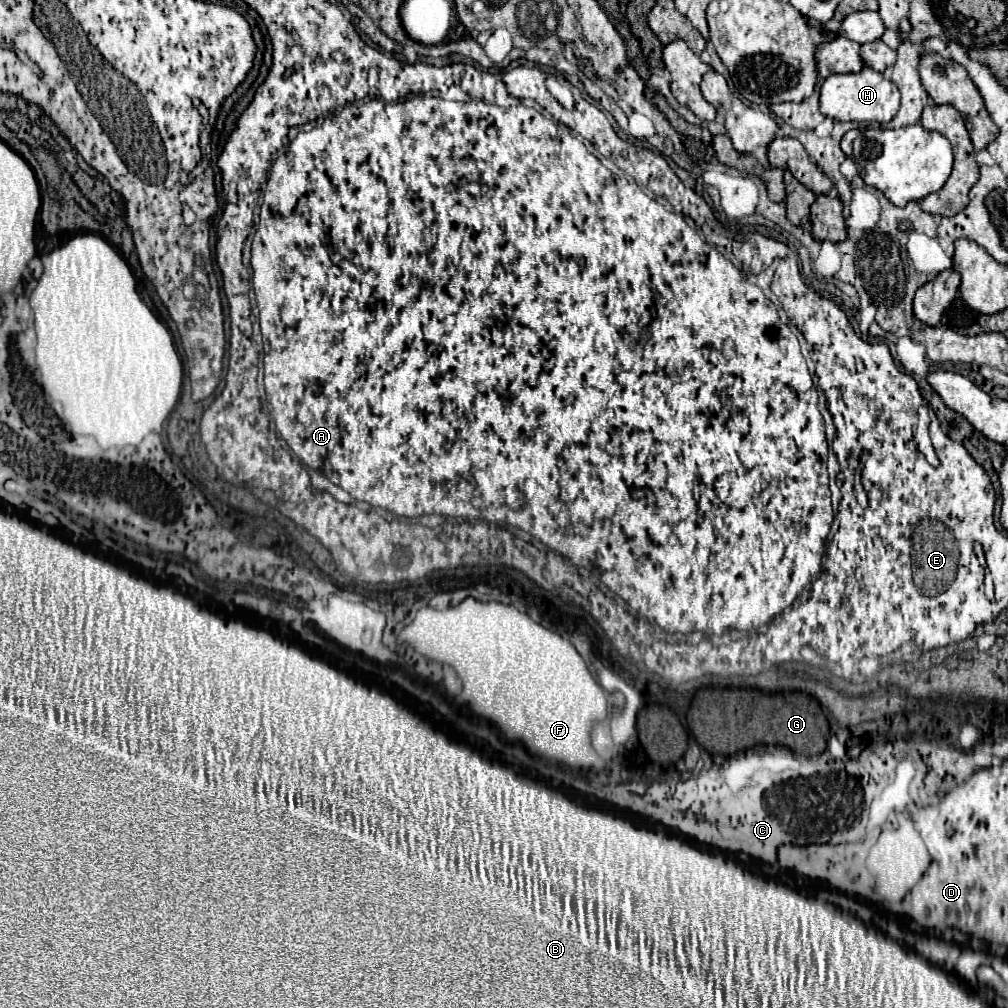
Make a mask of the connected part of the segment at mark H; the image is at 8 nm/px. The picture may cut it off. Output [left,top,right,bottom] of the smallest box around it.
[820,66,900,122]

